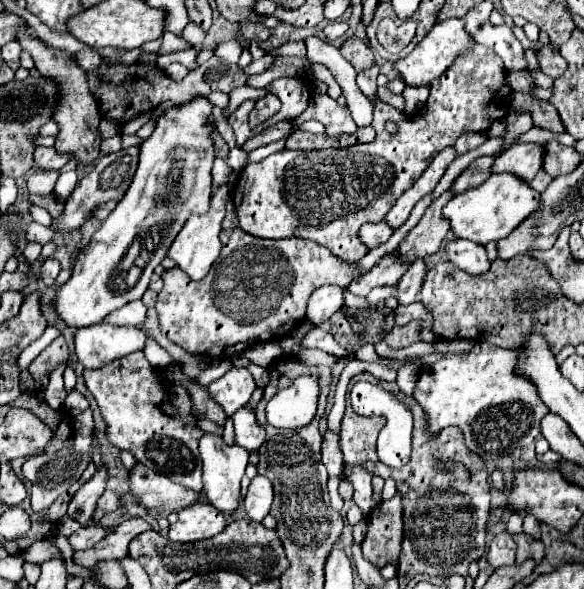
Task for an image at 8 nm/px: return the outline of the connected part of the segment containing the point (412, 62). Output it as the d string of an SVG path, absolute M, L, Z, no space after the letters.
M451 18L445 22L437 22L433 26L433 30L413 48L413 52L407 58L397 60L397 70L401 74L401 78L409 84L409 86L429 86L435 78L439 78L459 56L467 54L469 50L473 50L477 46L477 42L473 40L473 36L465 30L465 20L463 18Z

